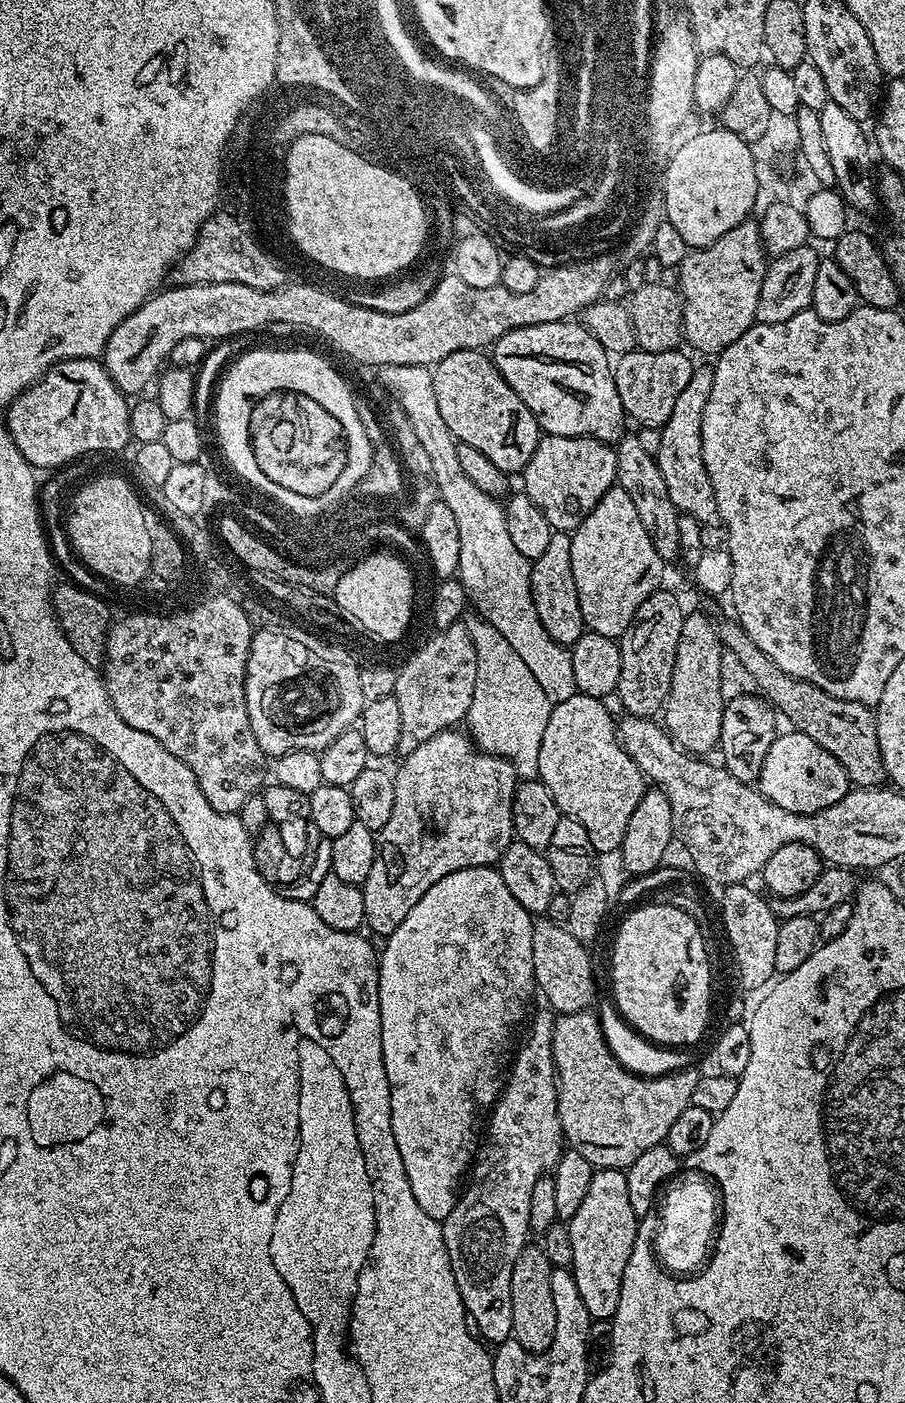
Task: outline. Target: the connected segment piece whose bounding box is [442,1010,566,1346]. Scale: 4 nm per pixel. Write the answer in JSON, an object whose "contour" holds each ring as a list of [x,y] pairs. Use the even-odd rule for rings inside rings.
{"contour":[[[543,1011],[532,1020],[529,1040],[517,1050],[516,1057],[515,1052],[511,1057],[512,1069],[509,1072],[507,1069],[499,1097],[490,1108],[492,1117],[488,1120],[488,1137],[485,1138],[484,1145],[482,1140],[475,1153],[470,1179],[461,1191],[454,1210],[450,1210],[450,1214],[442,1222],[446,1250],[450,1254],[450,1266],[454,1270],[454,1282],[458,1282],[458,1294],[462,1294],[467,1319],[474,1325],[475,1331],[492,1346],[504,1343],[512,1335],[510,1274],[514,1270],[518,1254],[529,1243],[528,1219],[532,1205],[530,1193],[534,1191],[534,1182],[538,1182],[540,1176],[556,1167],[566,1144],[556,1101],[556,1067],[552,1057],[554,1016],[551,1011]]]}

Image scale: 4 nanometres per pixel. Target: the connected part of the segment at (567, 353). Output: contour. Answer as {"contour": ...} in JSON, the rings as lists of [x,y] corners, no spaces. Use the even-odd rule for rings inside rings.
{"contour":[[[566,319],[559,320],[558,322],[546,322],[542,326],[526,326],[518,330],[510,330],[510,334],[502,334],[502,338],[496,340],[496,343],[490,349],[490,355],[496,364],[496,368],[502,374],[502,378],[506,378],[506,382],[512,387],[514,394],[518,394],[518,398],[522,398],[522,402],[526,402],[530,414],[534,414],[534,418],[547,435],[588,436],[592,440],[616,442],[625,431],[626,417],[624,415],[624,407],[622,406],[622,398],[618,398],[618,386],[614,386],[614,378],[612,377],[613,365],[610,363],[609,353],[605,352],[604,347],[585,330],[583,323],[572,323],[574,322],[571,319]]]}

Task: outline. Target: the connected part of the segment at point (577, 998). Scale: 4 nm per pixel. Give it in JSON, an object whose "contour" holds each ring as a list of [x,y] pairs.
{"contour":[[[540,918],[532,926],[532,978],[535,987],[544,995],[544,1000],[553,1013],[583,1012],[589,1007],[596,992],[596,980],[592,977],[594,967],[586,945],[574,934],[570,934],[563,924]]]}

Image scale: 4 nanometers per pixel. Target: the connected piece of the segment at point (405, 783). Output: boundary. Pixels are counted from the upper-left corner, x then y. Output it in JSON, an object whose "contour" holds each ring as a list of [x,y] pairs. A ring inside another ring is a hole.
{"contour":[[[449,730],[434,734],[434,738],[422,742],[422,746],[418,746],[418,750],[414,750],[399,762],[401,763],[400,769],[394,772],[393,809],[390,811],[389,821],[378,832],[376,857],[370,866],[370,874],[362,886],[364,889],[364,901],[366,902],[364,923],[369,933],[377,932],[380,938],[387,938],[390,934],[394,934],[394,930],[398,930],[402,918],[406,918],[406,914],[410,914],[410,910],[414,910],[418,898],[422,898],[422,894],[426,894],[426,890],[430,890],[430,886],[434,886],[434,882],[438,882],[442,878],[446,878],[446,874],[454,874],[458,870],[487,868],[495,865],[505,848],[514,840],[512,830],[512,791],[514,791],[518,783],[518,769],[512,761],[504,759],[503,756],[492,756],[488,752],[480,751],[479,748],[469,743],[463,731]]]}

